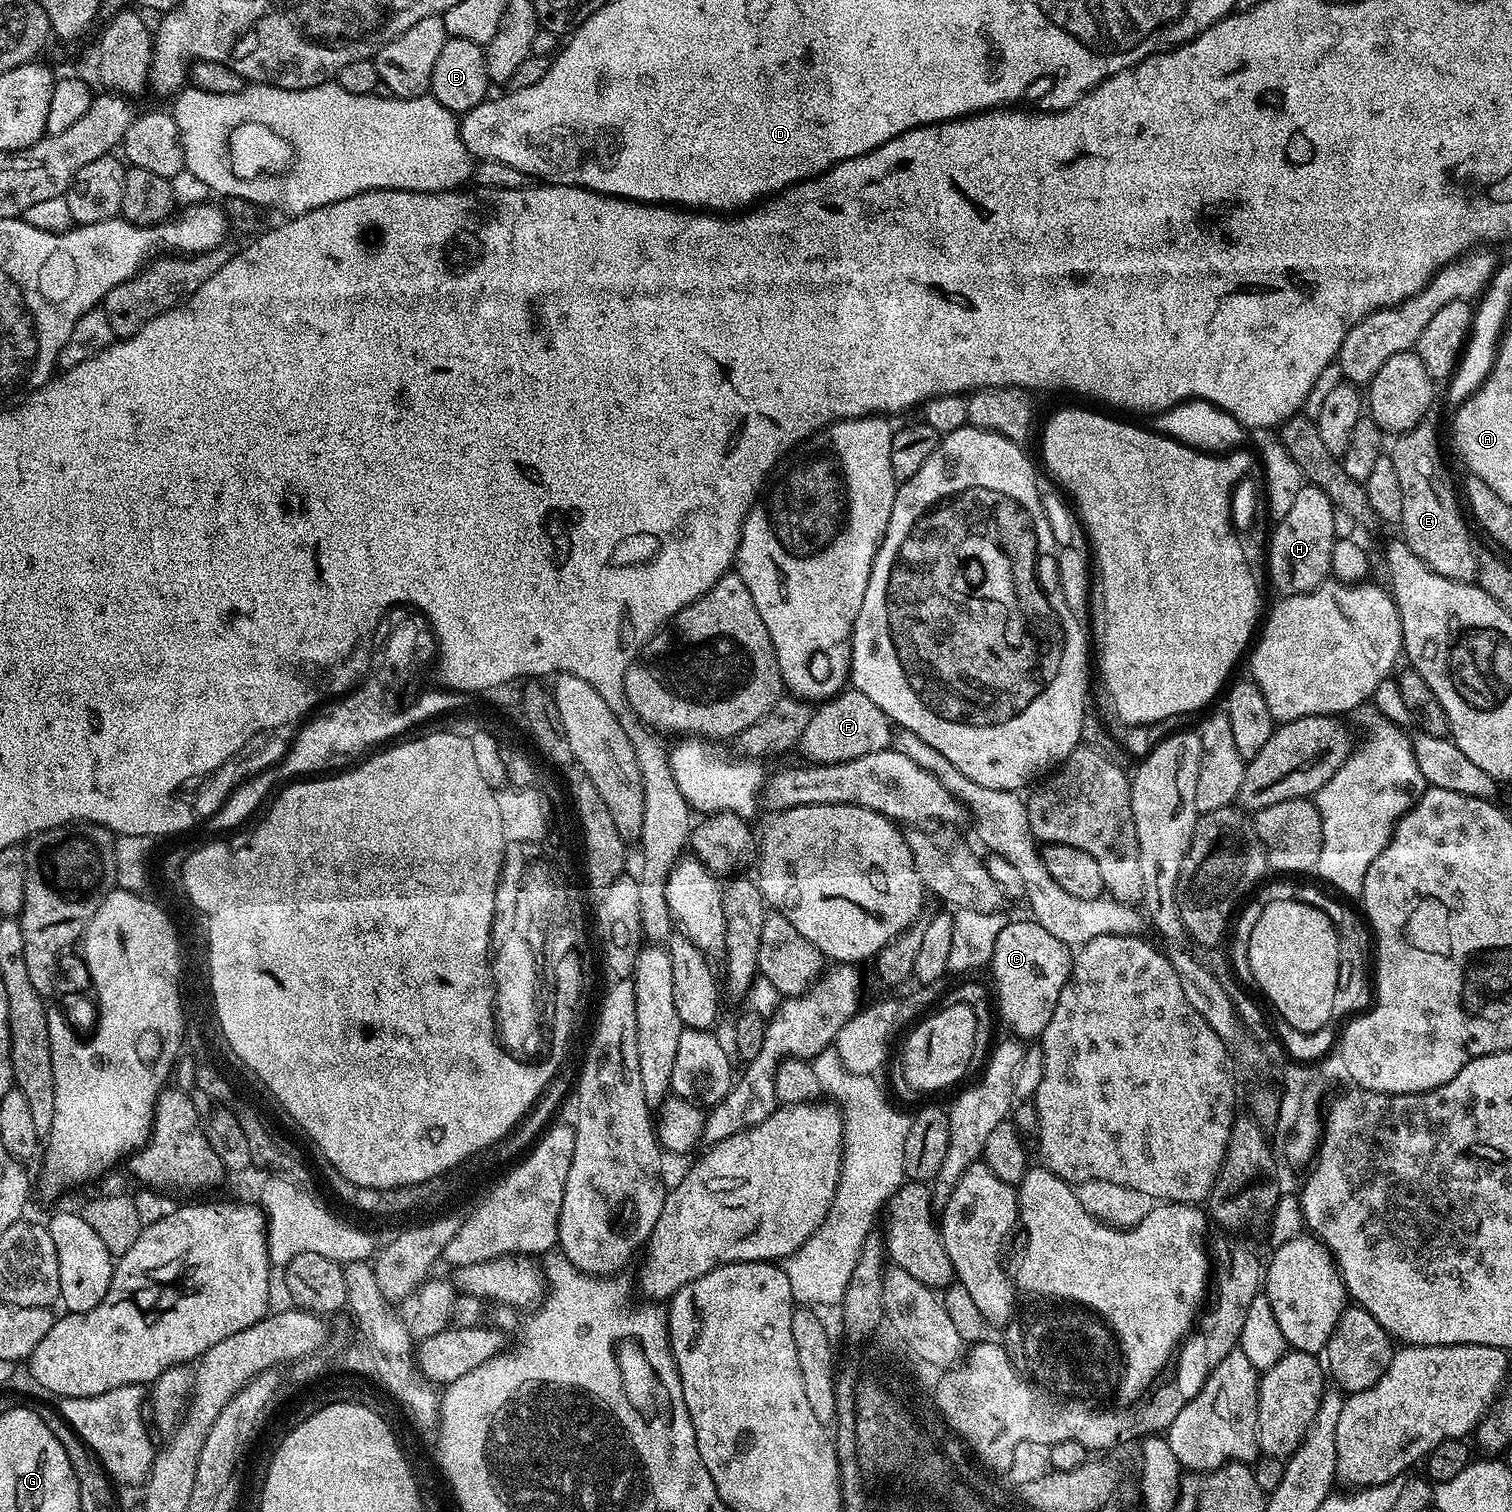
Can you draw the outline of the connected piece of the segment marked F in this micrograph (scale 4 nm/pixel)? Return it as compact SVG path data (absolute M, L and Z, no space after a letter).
M849 687L835 696L823 701L813 711L806 730L802 733L798 752L805 756L805 761L814 764L837 764L862 758L862 754L878 754L894 744L894 725L887 714L878 710L872 699L866 698L857 688Z

